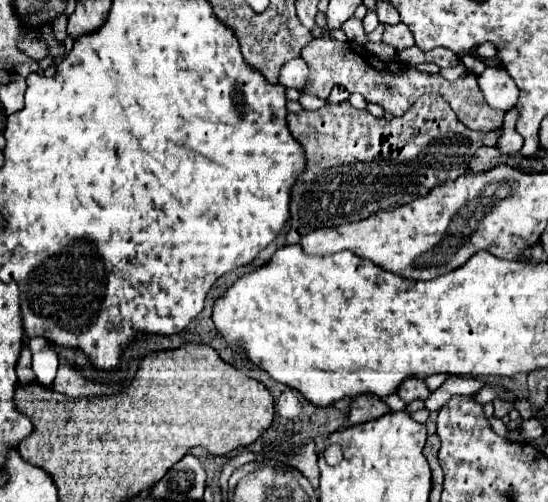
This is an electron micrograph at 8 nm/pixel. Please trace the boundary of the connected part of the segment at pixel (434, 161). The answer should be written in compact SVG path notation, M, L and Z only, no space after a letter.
M438 94L422 96L414 108L410 108L400 118L374 118L368 110L358 110L350 104L326 104L320 110L302 110L288 114L288 128L292 136L302 142L306 150L308 168L294 184L292 202L290 202L290 230L286 244L298 242L302 236L328 226L338 226L344 222L356 222L368 218L372 212L394 208L398 204L410 202L440 182L454 180L468 172L468 162L480 146L496 146L500 128L482 134L466 128Z

